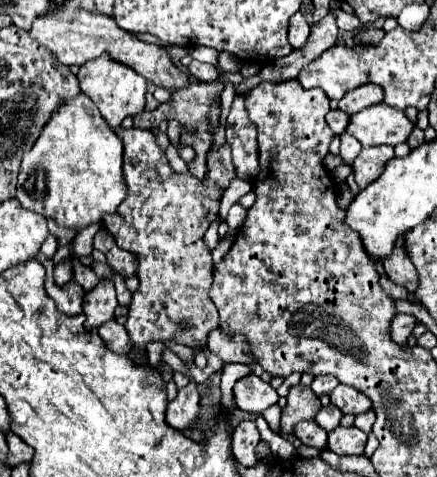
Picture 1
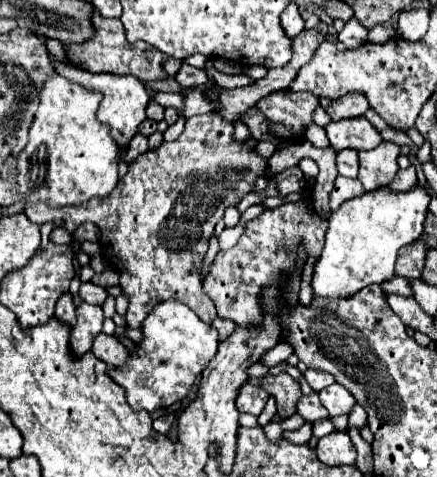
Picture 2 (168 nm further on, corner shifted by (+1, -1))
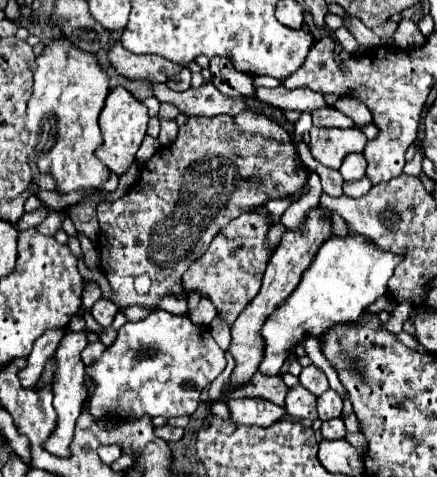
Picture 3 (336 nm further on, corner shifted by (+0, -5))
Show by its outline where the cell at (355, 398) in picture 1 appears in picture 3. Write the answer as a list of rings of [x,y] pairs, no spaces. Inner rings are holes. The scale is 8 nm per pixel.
[[[333,389],[325,391],[317,399],[317,413],[319,413],[321,421],[329,421],[333,417],[341,417],[341,409],[343,409],[343,401]]]

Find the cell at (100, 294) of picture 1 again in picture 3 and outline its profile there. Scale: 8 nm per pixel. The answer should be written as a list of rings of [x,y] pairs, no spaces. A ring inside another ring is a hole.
[[[69,331],[59,347],[57,347],[57,369],[55,369],[55,377],[51,383],[51,391],[53,391],[53,407],[57,411],[57,425],[53,429],[53,433],[49,435],[49,439],[43,443],[45,451],[49,451],[55,457],[69,457],[69,443],[73,439],[73,429],[75,429],[75,421],[81,415],[81,405],[85,401],[87,395],[87,387],[85,387],[85,365],[81,361],[81,351],[87,345],[87,331],[81,333],[73,333]]]

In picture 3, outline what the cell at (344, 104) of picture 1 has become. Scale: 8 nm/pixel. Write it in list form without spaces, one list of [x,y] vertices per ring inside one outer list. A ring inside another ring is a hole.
[[[325,107],[325,109],[315,109],[313,111],[313,125],[315,127],[339,127],[339,129],[347,129],[347,127],[355,127],[355,123],[347,117],[347,115],[343,115],[343,113],[339,113],[337,109],[333,109],[333,107]]]

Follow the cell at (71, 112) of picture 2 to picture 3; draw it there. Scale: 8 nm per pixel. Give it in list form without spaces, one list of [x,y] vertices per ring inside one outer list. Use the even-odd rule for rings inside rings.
[[[65,37],[51,39],[49,43],[45,43],[43,53],[37,57],[33,93],[27,103],[27,127],[31,135],[27,149],[29,157],[35,159],[39,171],[55,177],[61,193],[97,189],[101,183],[109,179],[107,165],[103,165],[95,155],[95,149],[101,145],[101,129],[97,117],[103,109],[107,93],[109,93],[109,75],[105,73],[103,65],[97,61],[95,55],[81,51]]]

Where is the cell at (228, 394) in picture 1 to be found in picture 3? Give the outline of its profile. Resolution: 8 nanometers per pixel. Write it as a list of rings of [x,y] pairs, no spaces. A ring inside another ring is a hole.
[[[361,235],[327,239],[315,253],[291,297],[287,297],[283,307],[263,325],[263,359],[259,371],[263,375],[279,375],[291,351],[305,337],[323,337],[335,325],[357,321],[379,295],[387,293],[387,281],[399,261],[401,255],[379,251]]]

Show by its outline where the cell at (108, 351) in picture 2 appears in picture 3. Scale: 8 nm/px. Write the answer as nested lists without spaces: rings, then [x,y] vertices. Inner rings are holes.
[[[95,341],[95,343],[89,343],[85,349],[83,349],[83,353],[81,353],[81,359],[83,359],[83,363],[85,365],[91,365],[101,353],[105,351],[105,345],[101,343],[101,341]]]

